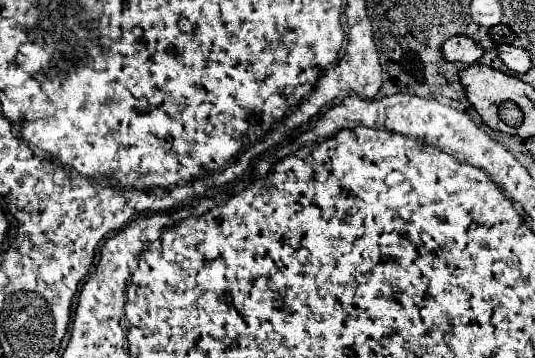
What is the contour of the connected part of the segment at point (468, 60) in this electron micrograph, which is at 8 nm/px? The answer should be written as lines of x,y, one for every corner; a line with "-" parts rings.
453,36
449,38
443,46
441,46
441,54
447,62
461,62
461,64
475,64
481,54
483,54
483,48
473,42
471,38
465,38
465,36

